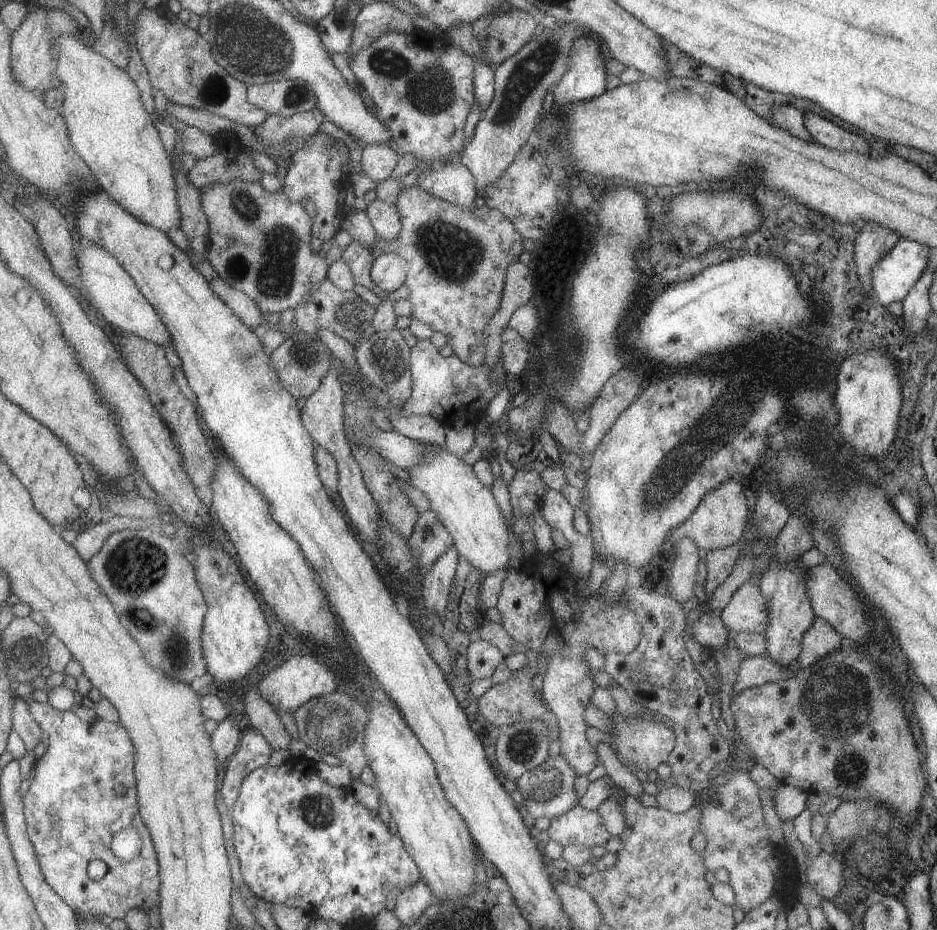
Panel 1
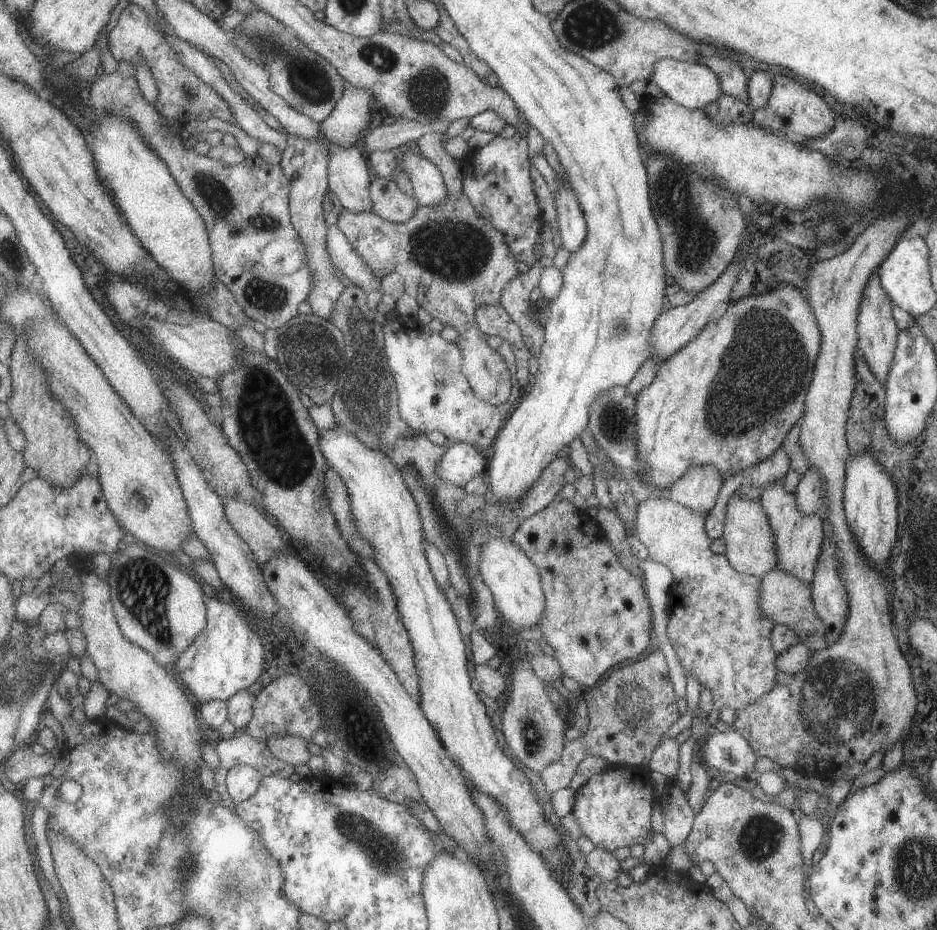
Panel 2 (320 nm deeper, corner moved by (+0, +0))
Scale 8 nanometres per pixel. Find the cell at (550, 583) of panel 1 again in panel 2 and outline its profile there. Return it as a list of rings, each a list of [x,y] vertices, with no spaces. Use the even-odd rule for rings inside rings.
[[[560,493],[555,494],[553,500],[551,500],[545,508],[538,511],[536,514],[533,514],[533,516],[529,516],[529,518],[522,520],[511,538],[512,542],[523,550],[525,556],[530,558],[531,562],[533,562],[533,565],[539,572],[545,608],[543,608],[543,614],[541,614],[541,618],[539,618],[539,622],[535,624],[535,627],[538,627],[539,630],[541,630],[543,638],[545,638],[547,644],[549,644],[551,649],[554,651],[554,659],[557,662],[557,666],[559,666],[559,670],[561,670],[561,676],[567,676],[577,684],[577,694],[594,687],[613,668],[644,656],[652,648],[654,645],[652,612],[643,589],[642,578],[637,578],[637,576],[629,574],[629,570],[625,570],[625,568],[619,564],[617,556],[612,552],[610,546],[608,546],[609,542],[605,539],[604,533],[600,530],[600,527],[596,524],[595,520],[587,515],[585,511],[575,509],[572,502],[565,500]]]

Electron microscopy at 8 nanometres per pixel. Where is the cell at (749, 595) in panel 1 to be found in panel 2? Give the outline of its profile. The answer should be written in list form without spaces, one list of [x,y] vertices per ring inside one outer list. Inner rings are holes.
[[[777,568],[765,572],[759,579],[759,610],[761,614],[765,614],[765,618],[769,618],[769,622],[787,626],[793,634],[797,634],[799,643],[809,648],[812,653],[828,648],[829,645],[825,642],[825,626],[813,612],[811,586],[807,582],[801,582],[795,576],[785,574]]]

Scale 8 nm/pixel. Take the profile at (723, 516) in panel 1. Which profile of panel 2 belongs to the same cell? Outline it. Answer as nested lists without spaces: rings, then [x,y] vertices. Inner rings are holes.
[[[734,495],[727,500],[721,539],[725,544],[723,555],[736,572],[761,579],[765,572],[774,569],[777,564],[773,534],[771,534],[767,516],[765,516],[759,500],[747,500],[747,498],[739,498]]]

